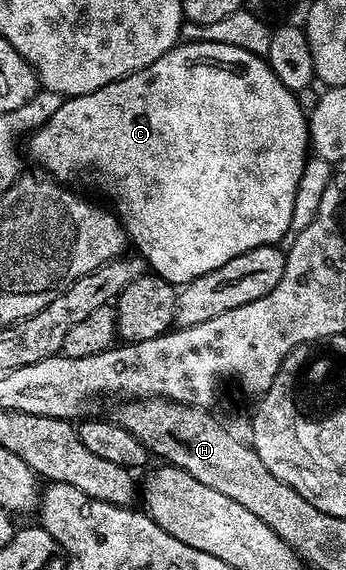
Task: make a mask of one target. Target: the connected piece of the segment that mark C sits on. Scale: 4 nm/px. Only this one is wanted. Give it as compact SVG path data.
M203 39L197 41L182 41L179 42L178 46L173 47L171 51L164 53L164 57L152 61L152 65L148 65L144 69L140 69L128 77L117 79L115 83L104 85L99 89L99 91L93 91L87 95L75 95L67 98L60 109L58 109L52 117L48 118L47 123L29 136L30 155L40 166L43 167L39 168L41 168L49 178L63 185L74 185L74 182L76 182L77 179L91 179L92 182L98 183L99 189L102 190L112 202L114 202L114 204L112 204L112 210L114 214L118 216L119 223L121 223L122 227L126 230L126 238L132 244L133 250L145 259L147 268L149 268L153 274L159 275L164 281L168 281L175 285L185 285L191 283L193 279L200 277L204 273L212 273L212 269L220 269L220 265L232 261L232 257L243 255L257 247L272 247L281 244L284 233L290 231L290 226L292 225L292 205L296 205L296 193L298 192L298 186L300 185L300 177L308 165L306 153L308 155L308 152L311 150L308 111L306 107L305 109L302 108L302 103L298 98L299 96L295 94L295 92L286 88L284 83L276 77L276 73L273 72L263 56L257 55L256 53L248 53L248 49L240 49L240 45L224 45L223 43L213 43L212 41L204 41Z

